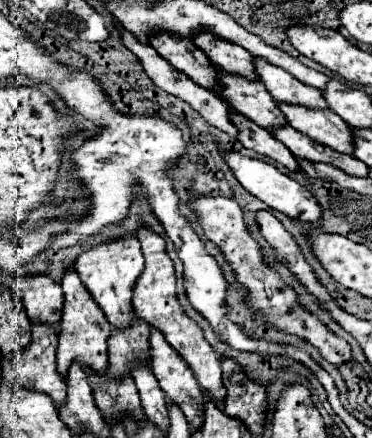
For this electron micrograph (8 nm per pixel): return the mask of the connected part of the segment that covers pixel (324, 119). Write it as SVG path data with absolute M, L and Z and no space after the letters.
M276 102L276 104L292 128L300 130L312 140L322 142L324 146L330 146L342 154L352 154L354 148L352 148L350 126L332 110L328 108L312 110L312 108L296 106L288 102Z

